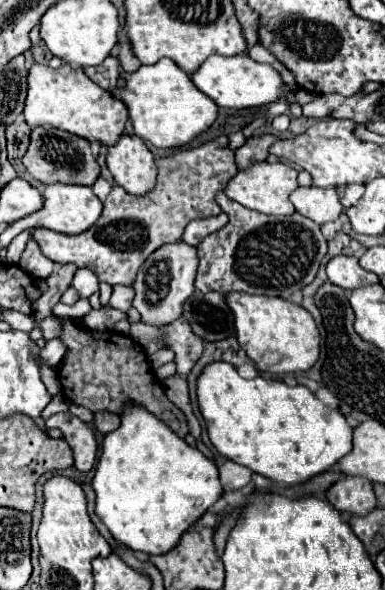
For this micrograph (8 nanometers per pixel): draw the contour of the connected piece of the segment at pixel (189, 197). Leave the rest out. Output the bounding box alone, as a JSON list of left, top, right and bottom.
[33,135,237,287]

